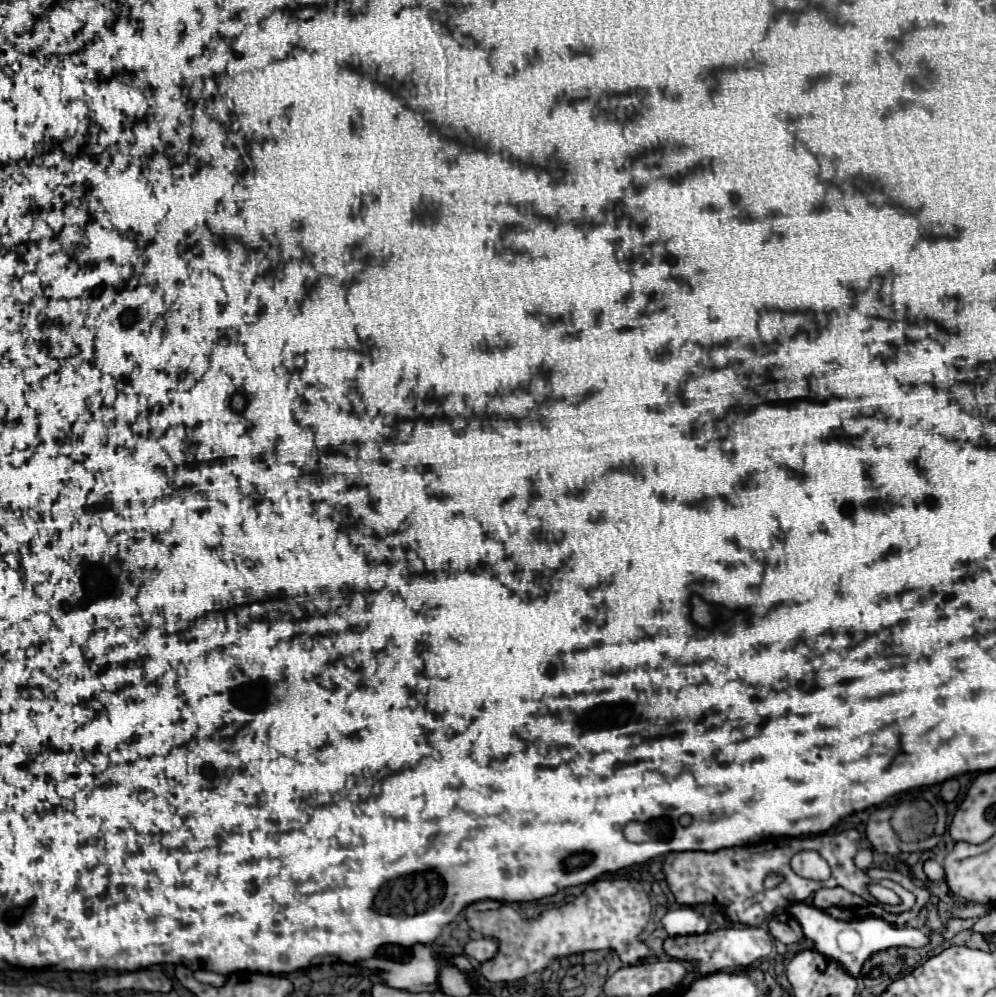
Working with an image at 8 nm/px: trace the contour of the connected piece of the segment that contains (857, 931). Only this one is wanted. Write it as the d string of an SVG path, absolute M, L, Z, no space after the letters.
M796 902L796 904L788 906L788 912L800 922L804 936L814 942L814 950L820 952L822 956L838 962L854 978L858 978L862 966L874 954L878 954L882 950L898 948L898 946L920 948L920 946L928 944L926 932L910 928L910 926L896 926L878 916L866 916L860 920L840 920L840 918L832 918L828 912L816 908L814 904L804 904L804 902Z

